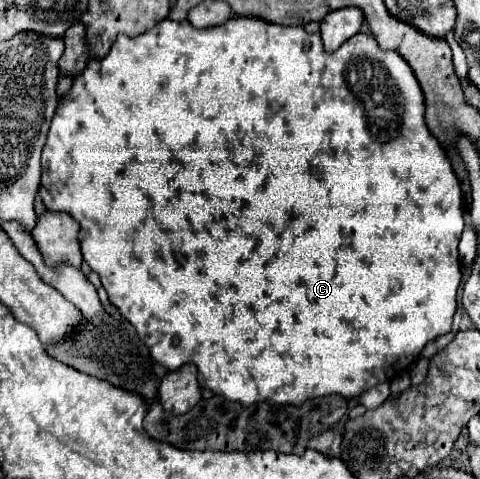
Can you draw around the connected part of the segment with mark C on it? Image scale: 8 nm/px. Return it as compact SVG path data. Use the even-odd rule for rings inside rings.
M232 17L224 25L218 27L206 27L196 29L190 25L190 21L172 21L164 19L152 29L148 29L142 35L126 37L120 35L106 57L88 61L88 69L84 73L78 73L74 77L74 83L70 91L60 99L60 105L54 113L54 119L50 123L48 139L42 151L42 185L40 185L40 197L44 201L44 207L52 213L68 213L72 219L80 225L80 245L82 245L82 257L84 261L96 271L102 279L104 289L108 291L110 301L118 307L118 311L136 327L138 337L148 345L148 351L154 361L164 365L168 371L176 371L186 361L196 363L198 367L198 381L202 387L210 389L216 395L226 397L228 401L238 401L242 405L252 405L258 401L272 401L276 405L294 403L300 405L308 397L324 397L324 395L342 395L346 399L358 397L362 391L370 389L372 385L380 381L390 381L398 375L404 367L416 361L420 351L430 343L432 339L450 333L452 319L458 305L458 287L460 287L460 259L458 259L458 241L464 231L464 207L462 207L462 189L460 181L442 149L442 145L432 137L430 129L424 123L424 97L422 89L408 67L408 63L394 51L382 51L378 47L378 61L376 61L376 47L372 35L358 33L352 39L348 39L340 49L334 53L326 53L322 49L322 41L318 33L308 33L304 27L282 27L276 23L268 23L258 17Z

